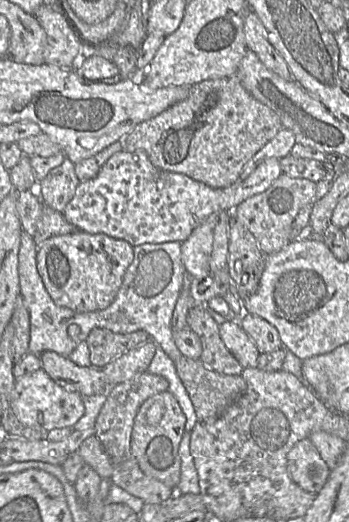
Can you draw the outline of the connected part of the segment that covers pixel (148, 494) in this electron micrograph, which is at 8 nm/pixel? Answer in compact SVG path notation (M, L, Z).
M148 371L138 374L128 381L111 386L93 426L94 436L101 442L112 465L111 482L148 504L161 504L176 492L142 472L131 453L131 433L135 416L142 403L151 396L164 391L168 391L168 381L164 377L151 374Z

